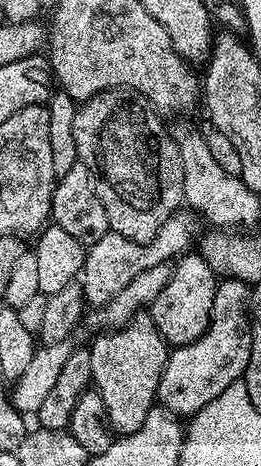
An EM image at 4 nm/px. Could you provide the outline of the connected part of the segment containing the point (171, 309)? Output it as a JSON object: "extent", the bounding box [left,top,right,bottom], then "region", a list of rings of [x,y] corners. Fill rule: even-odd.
{"extent":[151,251,218,347],"region":[[[189,251],[176,258],[169,274],[169,282],[159,291],[151,306],[153,322],[159,327],[166,345],[176,347],[195,343],[211,323],[211,307],[215,303],[218,274],[206,263],[200,252]]]}

